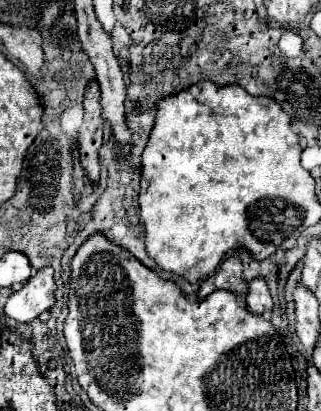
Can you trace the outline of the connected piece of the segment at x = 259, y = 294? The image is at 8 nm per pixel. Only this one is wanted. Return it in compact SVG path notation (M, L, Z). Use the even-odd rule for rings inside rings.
M255 278L253 282L249 282L249 294L245 300L253 314L269 314L273 310L273 298L265 278Z

